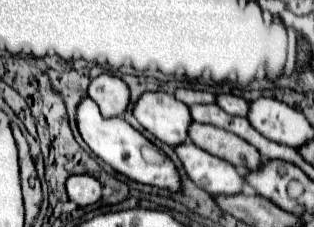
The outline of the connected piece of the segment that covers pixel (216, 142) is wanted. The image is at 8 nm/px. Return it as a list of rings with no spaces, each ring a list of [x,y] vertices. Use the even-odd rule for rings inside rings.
[[[192,122],[188,136],[196,146],[230,162],[238,170],[252,170],[252,168],[260,166],[258,150],[254,150],[254,146],[250,146],[242,138],[234,136],[232,132],[226,132],[222,128],[214,128],[210,124]]]

